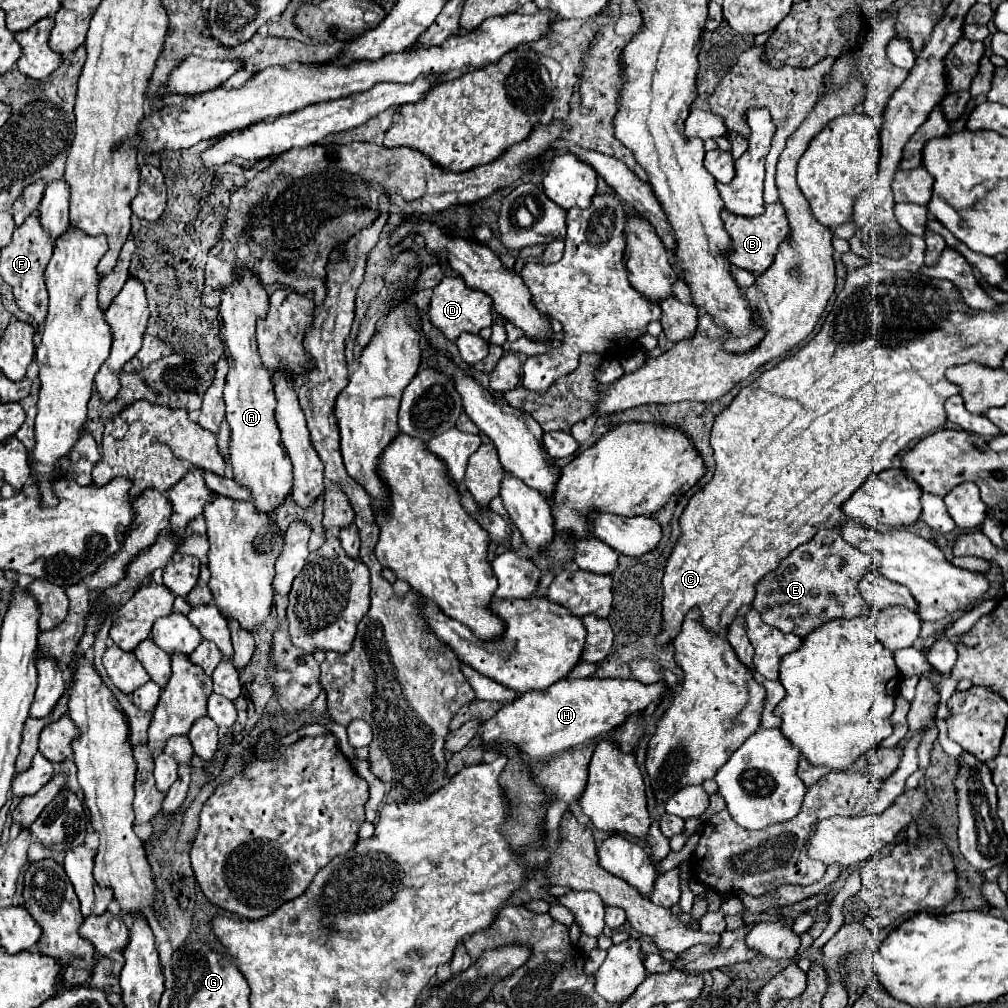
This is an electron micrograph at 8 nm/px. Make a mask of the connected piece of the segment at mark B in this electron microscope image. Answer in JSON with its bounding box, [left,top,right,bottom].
[722,203,788,275]

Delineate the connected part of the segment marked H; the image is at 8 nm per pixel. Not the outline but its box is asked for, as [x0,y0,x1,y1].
[482,679,670,757]

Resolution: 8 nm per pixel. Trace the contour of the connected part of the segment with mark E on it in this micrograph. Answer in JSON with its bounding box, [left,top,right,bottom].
[752,529,872,637]

